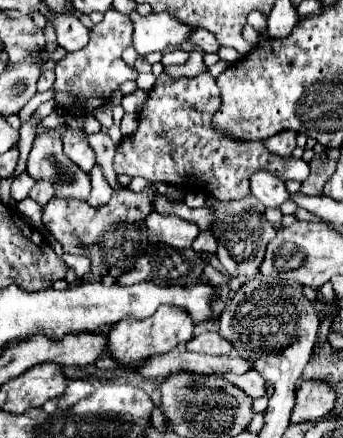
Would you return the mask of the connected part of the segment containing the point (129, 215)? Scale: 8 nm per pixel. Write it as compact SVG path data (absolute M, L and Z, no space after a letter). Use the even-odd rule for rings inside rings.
M147 188L139 194L131 190L121 190L115 192L109 204L103 208L91 208L87 202L81 200L53 198L43 208L43 222L63 246L63 252L83 254L91 258L91 272L95 276L119 278L123 272L133 268L137 256L141 256L147 248L149 240L145 230L145 216L153 212L151 192L153 188Z

